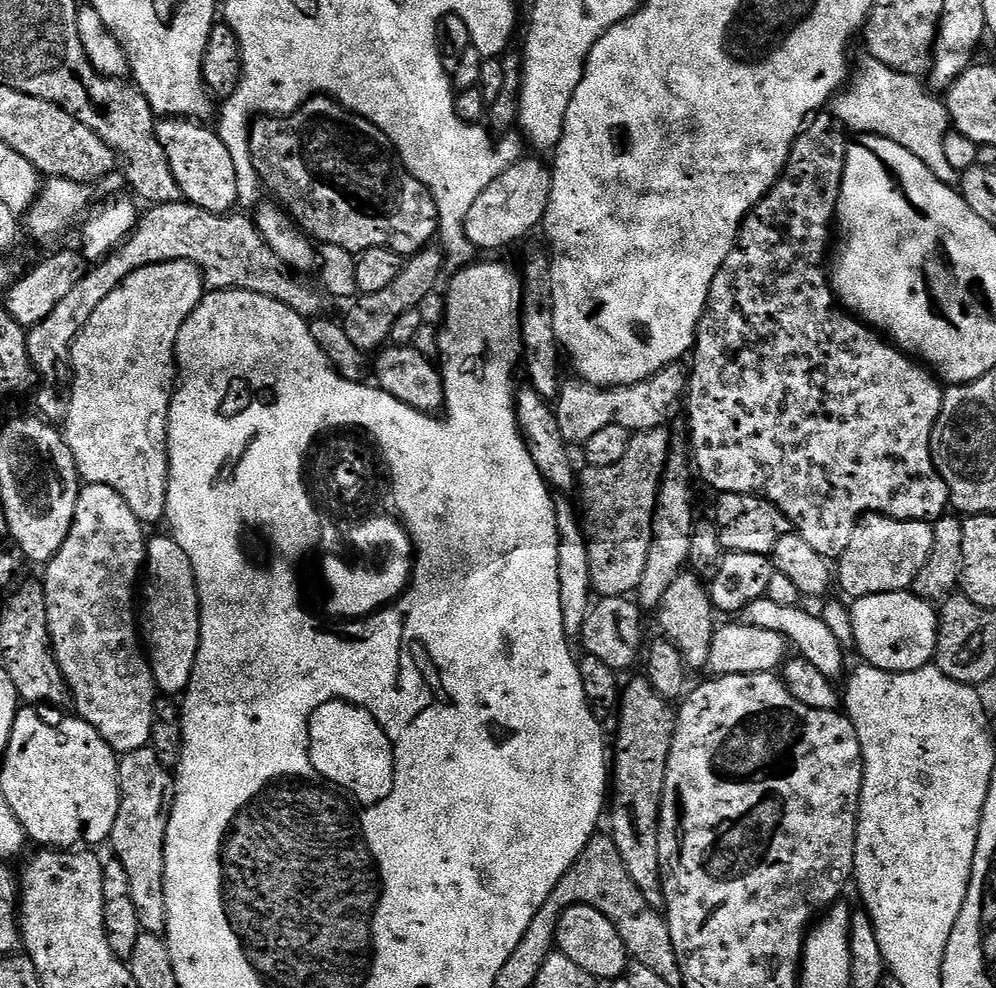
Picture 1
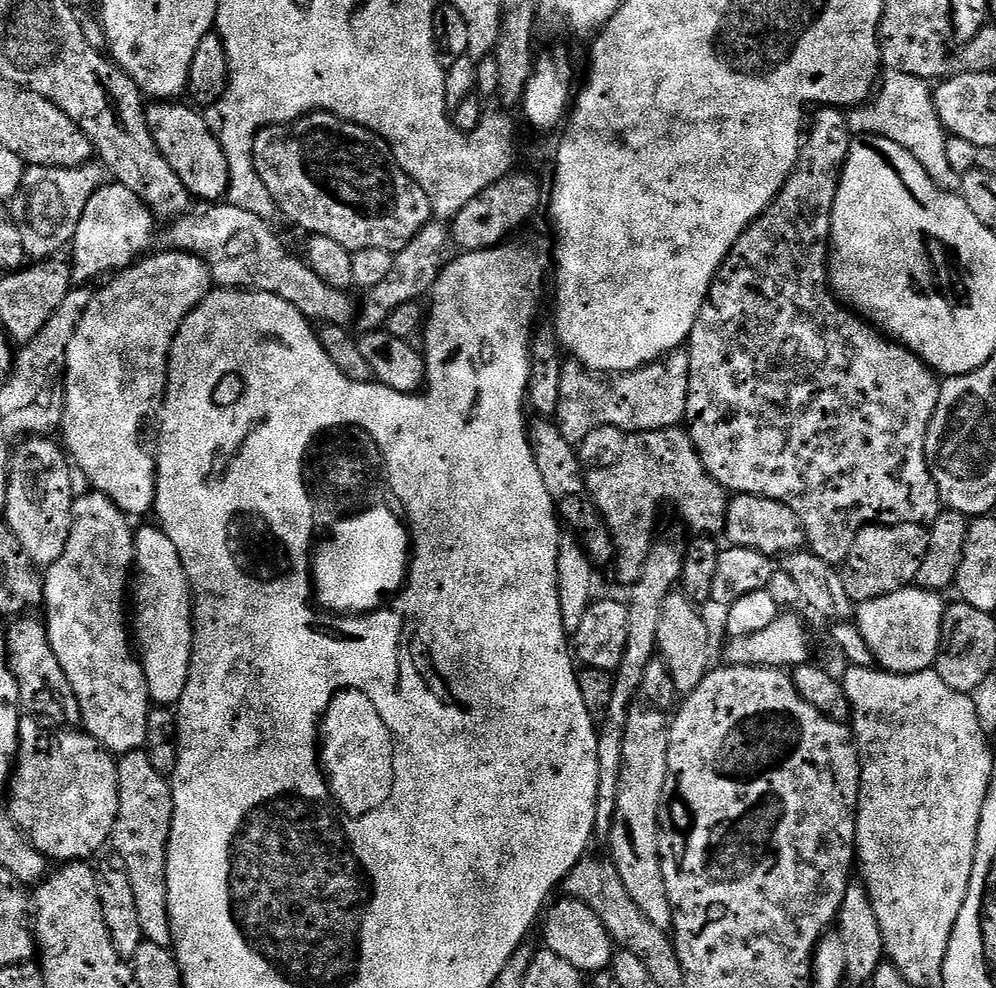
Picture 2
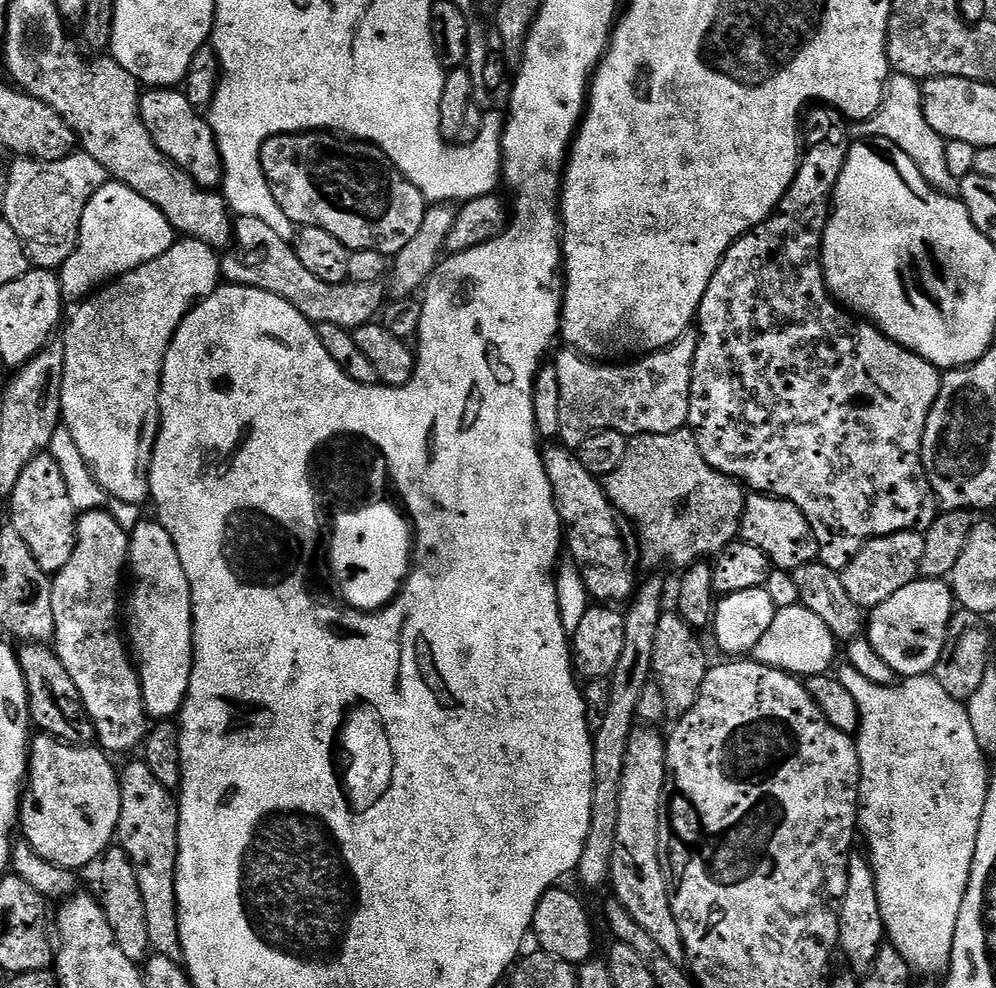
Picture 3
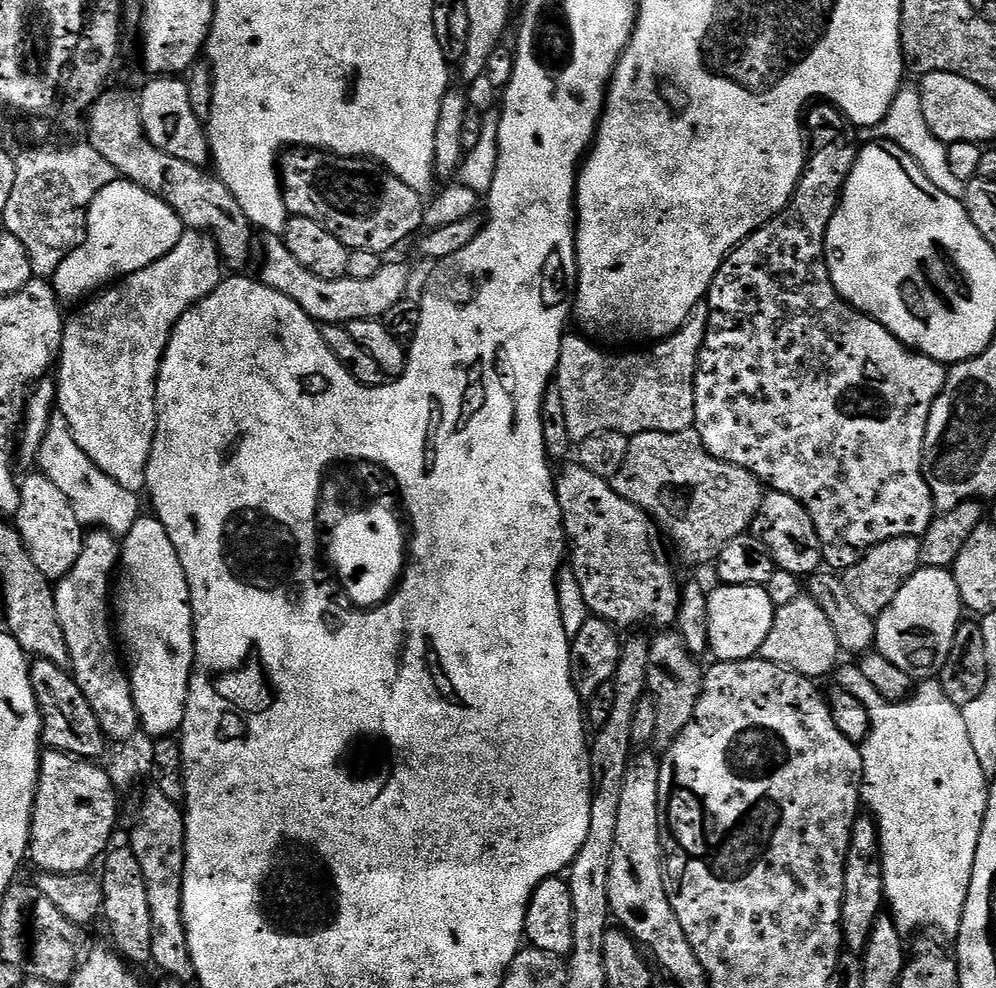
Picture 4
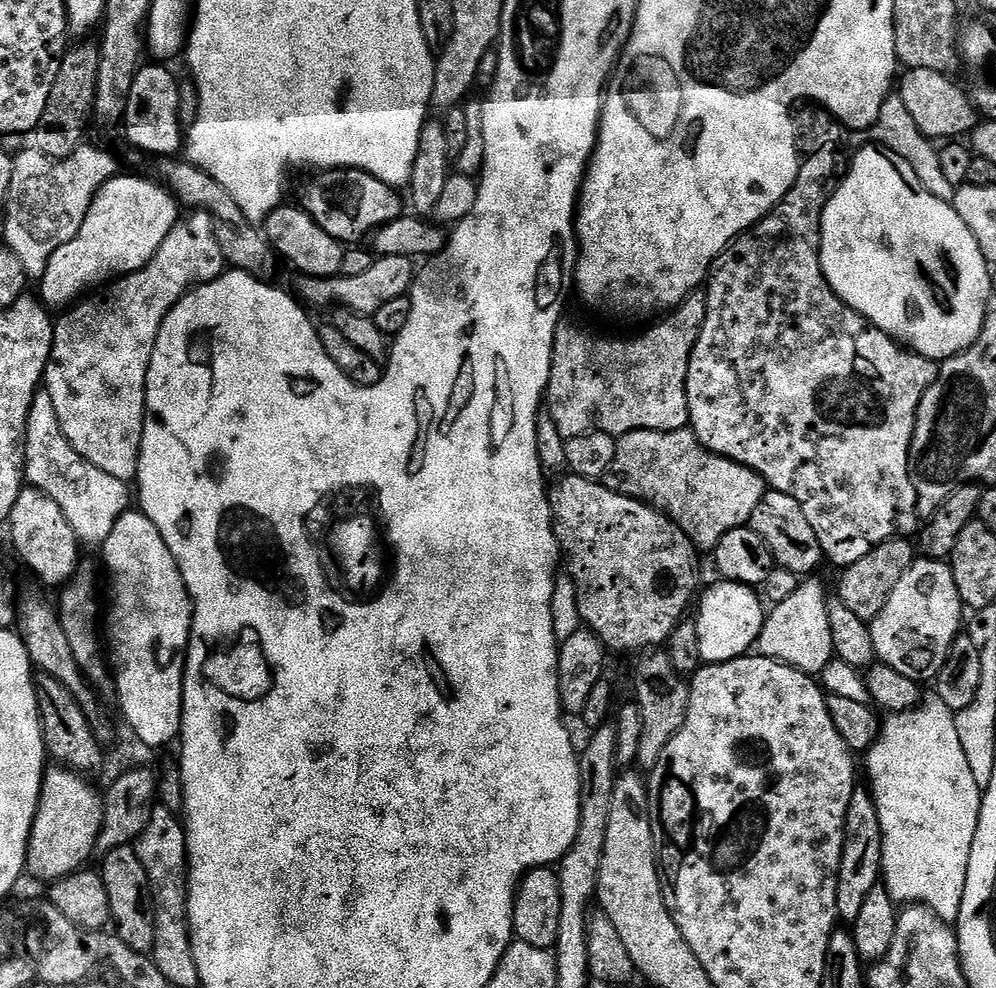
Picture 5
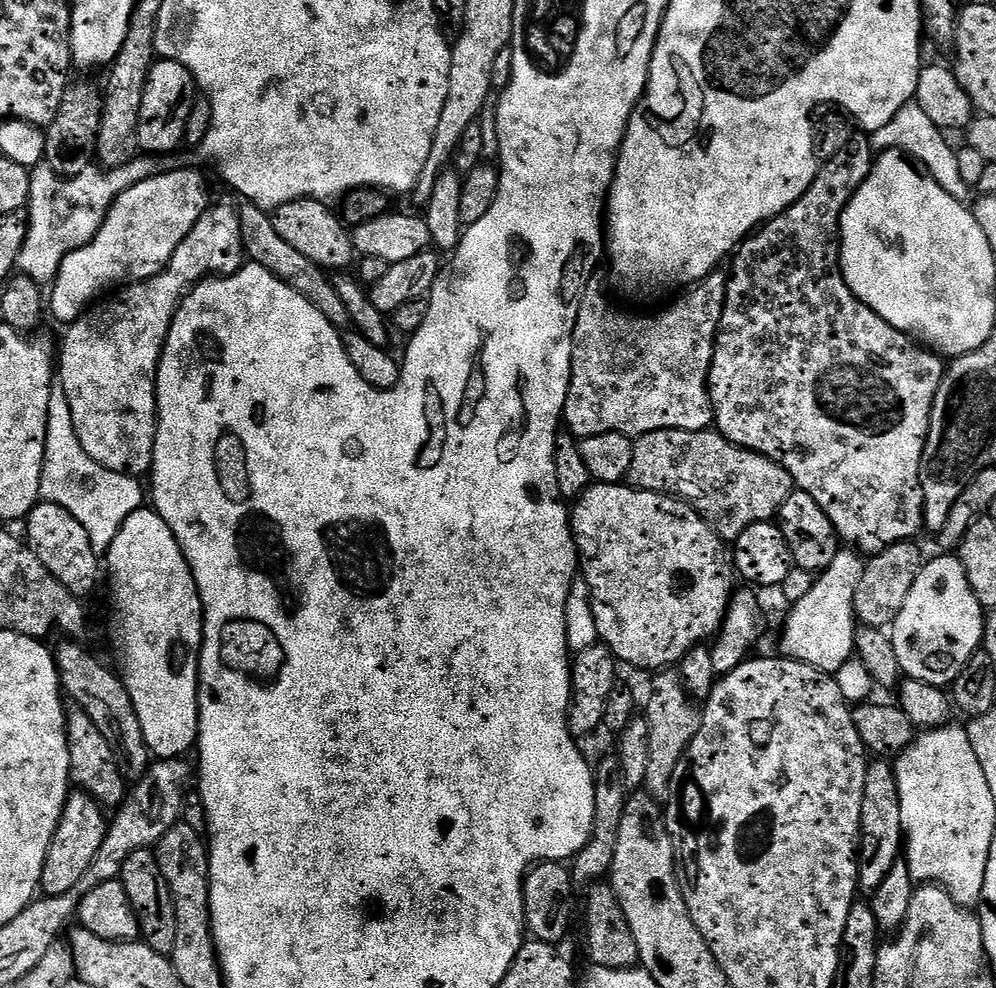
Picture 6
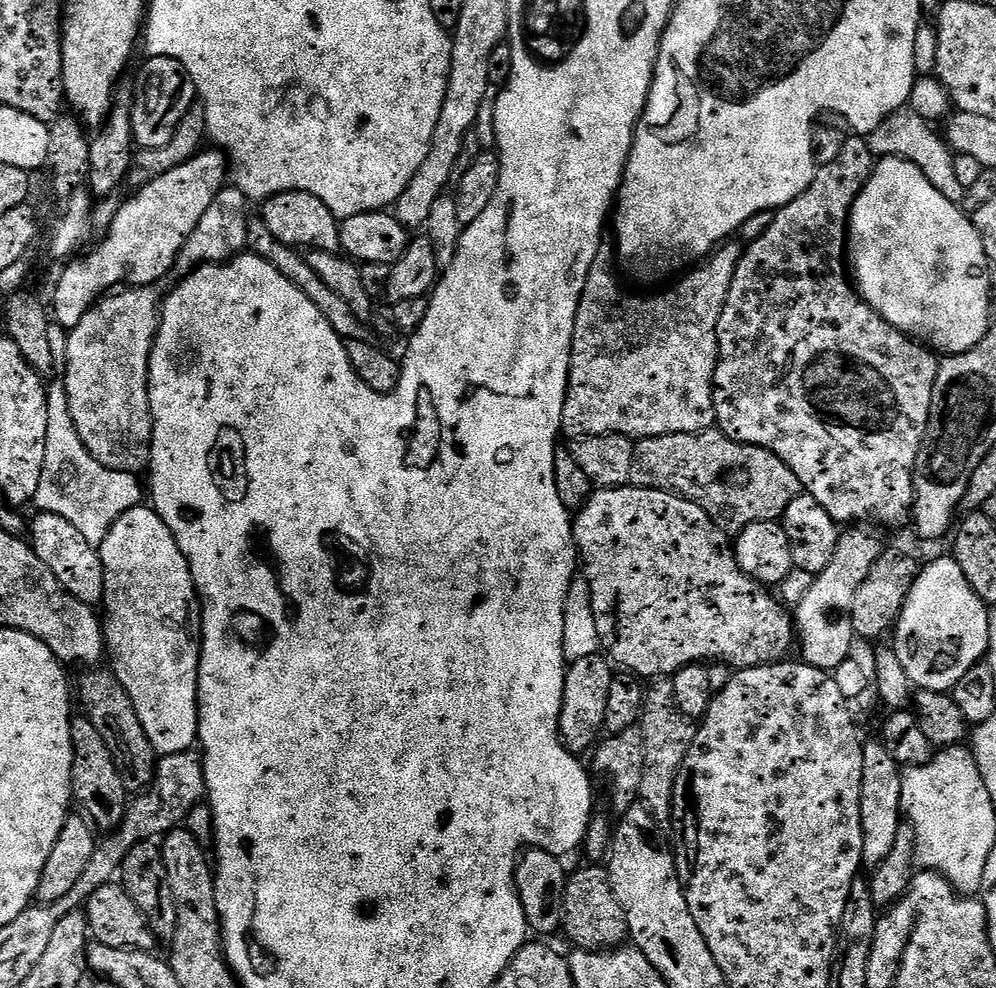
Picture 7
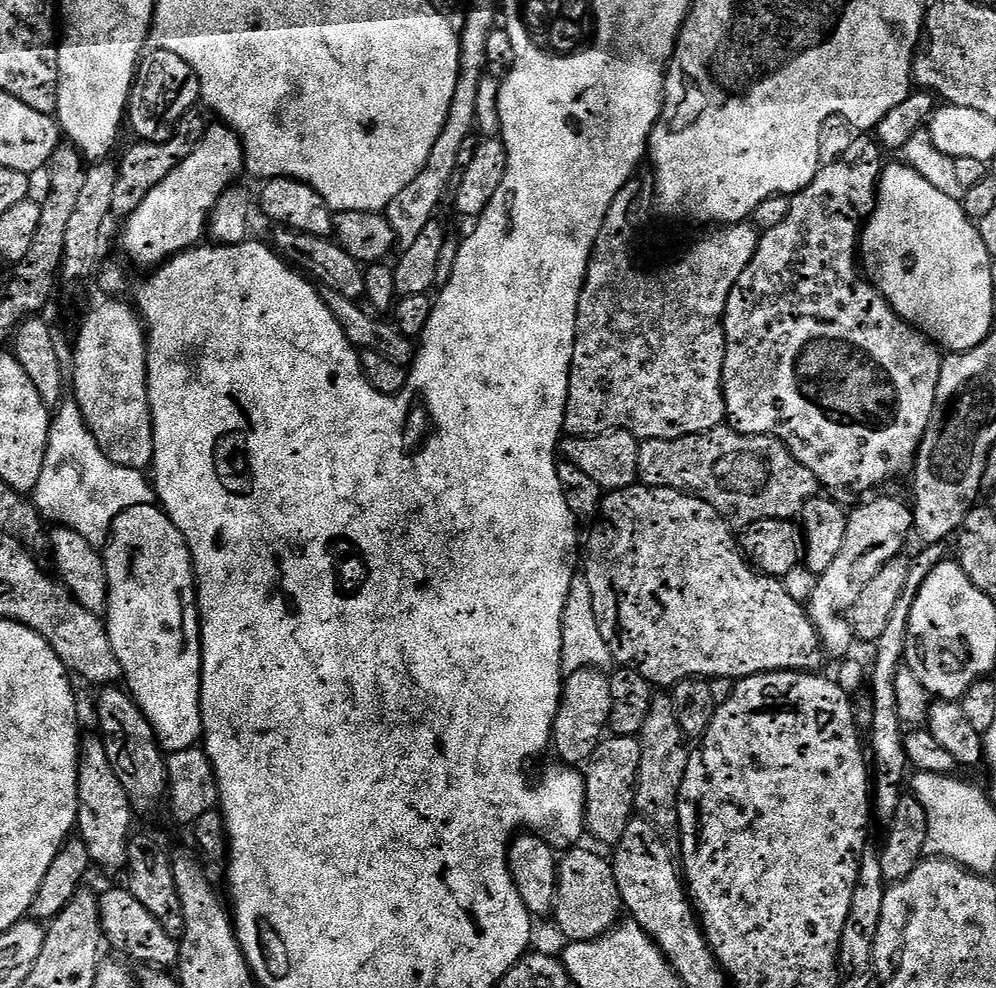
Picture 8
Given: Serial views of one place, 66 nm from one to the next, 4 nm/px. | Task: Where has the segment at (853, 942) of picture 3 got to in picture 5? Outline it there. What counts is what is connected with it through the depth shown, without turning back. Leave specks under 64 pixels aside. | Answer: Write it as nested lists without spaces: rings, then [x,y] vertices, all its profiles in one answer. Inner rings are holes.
[[[857,790],[848,811],[848,830],[844,861],[840,863],[840,915],[841,921],[856,922],[864,909],[867,896],[881,883],[880,857],[884,841],[881,837],[881,809],[867,791]]]

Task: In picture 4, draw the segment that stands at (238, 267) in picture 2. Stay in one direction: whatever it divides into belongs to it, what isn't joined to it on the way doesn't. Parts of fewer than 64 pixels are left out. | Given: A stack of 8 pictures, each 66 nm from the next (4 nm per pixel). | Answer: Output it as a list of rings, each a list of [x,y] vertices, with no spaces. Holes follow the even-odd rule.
[[[278,234],[267,235],[264,239],[264,264],[261,283],[286,294],[301,306],[303,312],[319,324],[343,324],[362,319],[383,319],[390,307],[405,299],[410,284],[410,270],[400,262],[383,263],[374,278],[350,279],[348,277],[334,280],[320,279],[306,269],[290,252],[283,237]]]

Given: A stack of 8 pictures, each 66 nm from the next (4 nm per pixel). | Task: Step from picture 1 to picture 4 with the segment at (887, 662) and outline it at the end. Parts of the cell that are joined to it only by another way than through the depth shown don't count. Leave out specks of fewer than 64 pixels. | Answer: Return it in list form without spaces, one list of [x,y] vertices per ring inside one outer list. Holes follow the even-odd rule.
[[[922,566],[875,621],[875,651],[889,652],[890,662],[917,681],[935,677],[946,666],[946,658],[950,658],[954,634],[962,623],[960,612],[962,605],[955,575],[947,568]]]

